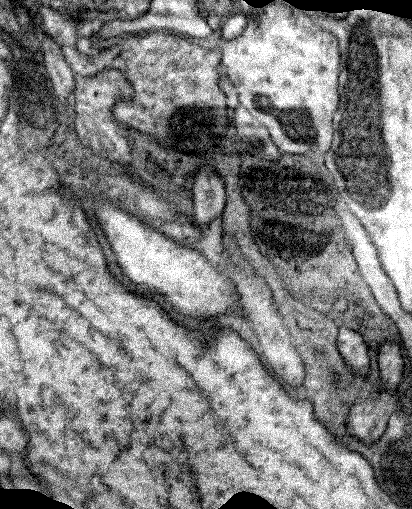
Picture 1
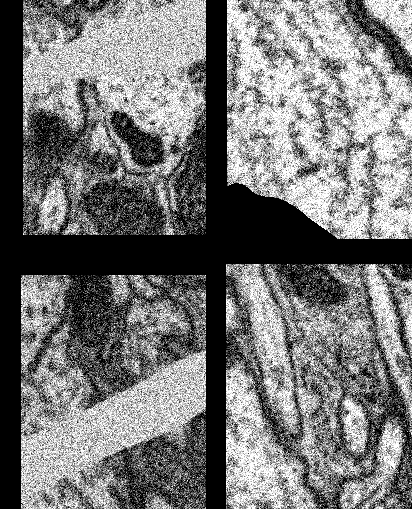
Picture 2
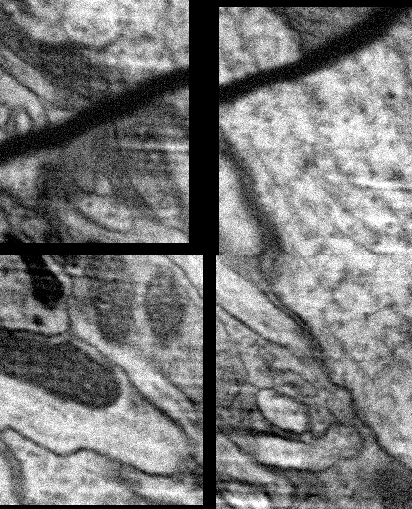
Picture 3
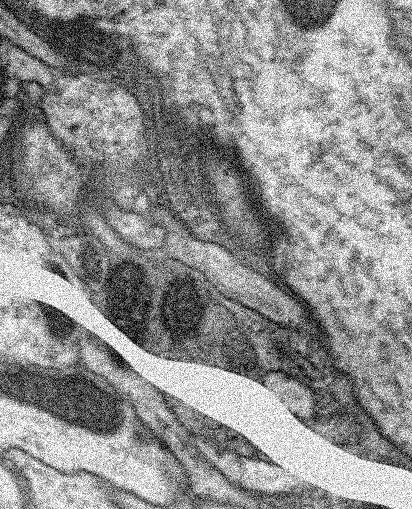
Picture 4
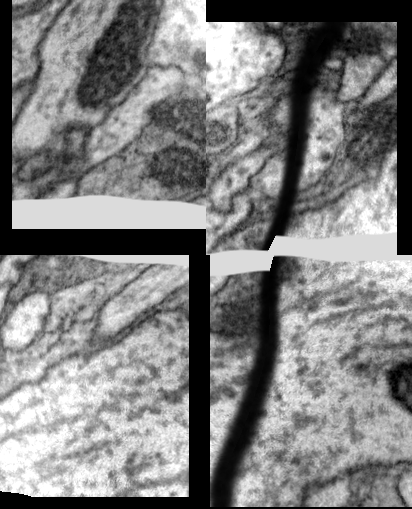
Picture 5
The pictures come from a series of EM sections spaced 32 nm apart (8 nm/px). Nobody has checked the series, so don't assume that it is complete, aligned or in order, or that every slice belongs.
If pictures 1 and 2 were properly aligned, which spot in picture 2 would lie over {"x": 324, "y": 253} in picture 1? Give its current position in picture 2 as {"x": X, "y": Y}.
{"x": 346, "y": 307}

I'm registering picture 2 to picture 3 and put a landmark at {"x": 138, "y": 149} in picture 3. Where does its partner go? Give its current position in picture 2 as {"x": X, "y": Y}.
{"x": 187, "y": 492}

